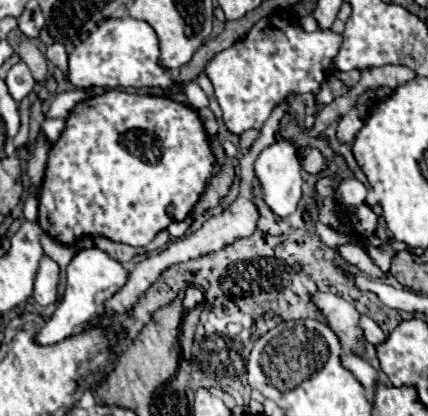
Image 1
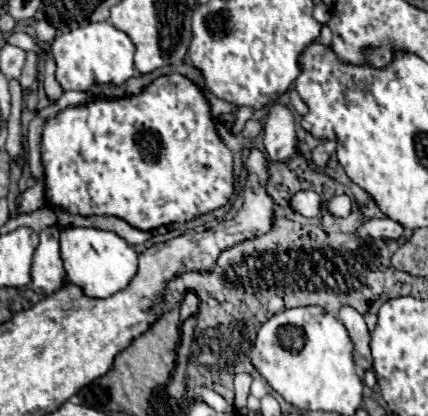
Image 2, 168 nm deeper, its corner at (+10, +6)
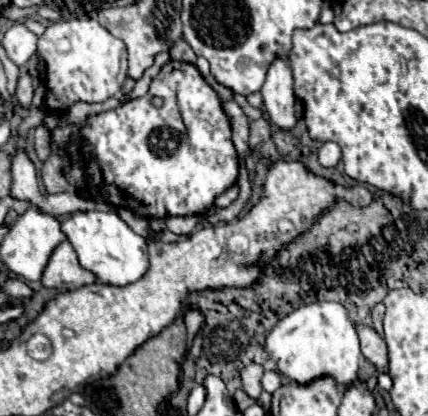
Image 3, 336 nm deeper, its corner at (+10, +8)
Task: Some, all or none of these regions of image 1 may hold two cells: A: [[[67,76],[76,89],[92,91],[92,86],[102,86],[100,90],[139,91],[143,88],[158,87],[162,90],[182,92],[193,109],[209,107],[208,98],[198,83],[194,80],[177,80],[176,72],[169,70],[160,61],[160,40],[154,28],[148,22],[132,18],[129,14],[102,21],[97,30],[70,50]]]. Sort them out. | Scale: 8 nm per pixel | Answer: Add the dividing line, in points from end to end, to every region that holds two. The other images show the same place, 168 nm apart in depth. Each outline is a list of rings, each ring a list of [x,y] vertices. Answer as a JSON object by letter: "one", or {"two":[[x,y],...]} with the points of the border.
{"A":"one"}

